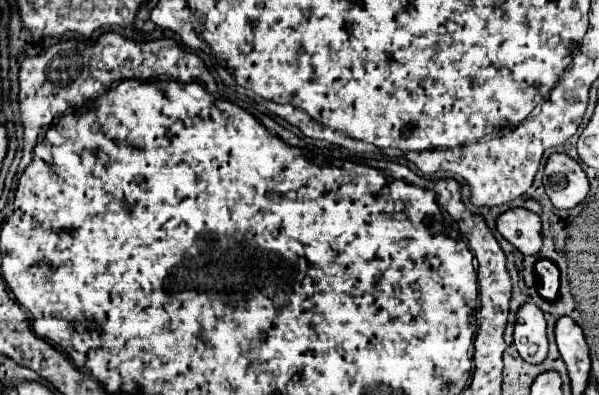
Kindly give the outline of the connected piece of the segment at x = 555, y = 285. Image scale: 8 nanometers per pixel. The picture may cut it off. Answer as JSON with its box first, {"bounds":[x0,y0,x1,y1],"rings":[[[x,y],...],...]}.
{"bounds":[535,259,559,301],"rings":[[[539,259],[535,263],[535,283],[537,283],[539,295],[547,301],[553,301],[557,297],[557,289],[559,289],[557,265],[549,259]]]}

